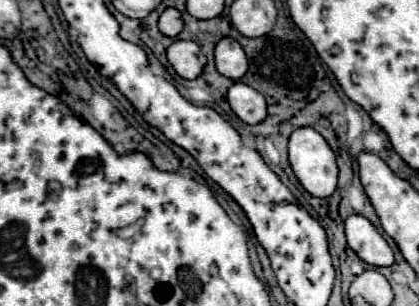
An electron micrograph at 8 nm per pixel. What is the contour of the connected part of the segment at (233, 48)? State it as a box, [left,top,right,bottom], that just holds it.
[214,38,248,80]

